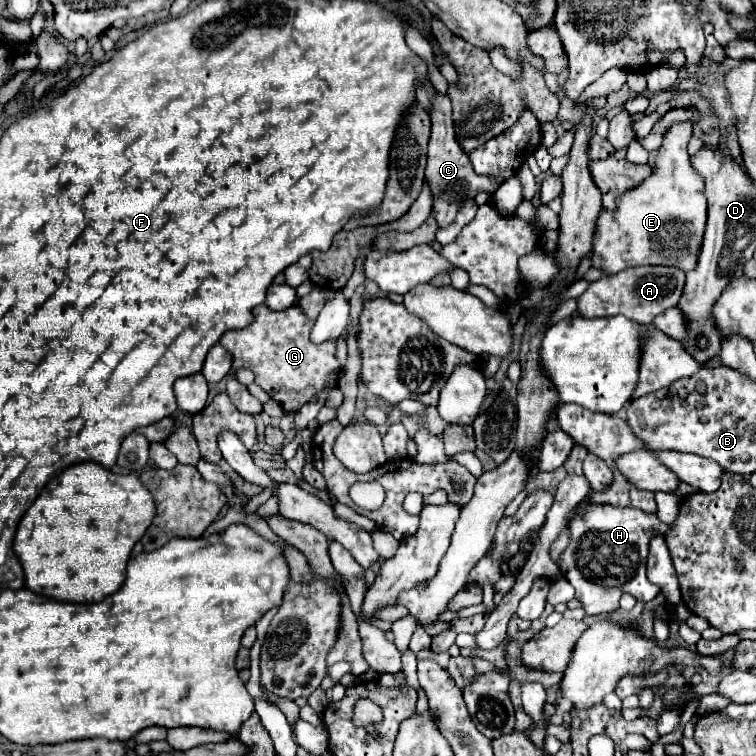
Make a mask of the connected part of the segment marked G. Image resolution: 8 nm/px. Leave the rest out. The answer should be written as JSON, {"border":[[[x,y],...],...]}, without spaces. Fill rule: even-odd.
{"border":[[[260,304],[254,310],[254,322],[240,330],[228,330],[220,344],[232,352],[234,370],[250,368],[256,376],[256,384],[282,406],[284,414],[294,414],[328,384],[334,384],[336,372],[340,372],[336,360],[336,338],[314,344],[310,340],[312,326],[314,320],[308,318],[300,306],[274,312],[266,304]]]}

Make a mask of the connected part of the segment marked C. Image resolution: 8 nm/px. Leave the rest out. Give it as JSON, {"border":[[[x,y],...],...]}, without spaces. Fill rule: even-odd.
{"border":[[[436,92],[436,96],[432,98],[432,108],[430,108],[430,118],[432,118],[432,134],[430,134],[430,142],[428,142],[428,166],[426,166],[426,180],[432,188],[432,196],[434,196],[434,210],[432,216],[436,216],[438,226],[448,226],[456,212],[458,206],[470,198],[468,190],[488,190],[490,194],[498,190],[498,178],[496,176],[478,176],[468,160],[468,154],[462,150],[462,146],[456,140],[456,132],[454,132],[454,120],[452,120],[452,106],[450,106],[450,98],[446,94]]]}

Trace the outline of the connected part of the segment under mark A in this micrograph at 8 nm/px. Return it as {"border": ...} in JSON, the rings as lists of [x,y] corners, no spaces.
{"border":[[[628,268],[616,276],[602,276],[592,282],[588,290],[576,300],[576,312],[582,318],[604,318],[604,316],[628,316],[638,324],[650,324],[658,314],[678,304],[684,288],[684,272],[678,268]]]}

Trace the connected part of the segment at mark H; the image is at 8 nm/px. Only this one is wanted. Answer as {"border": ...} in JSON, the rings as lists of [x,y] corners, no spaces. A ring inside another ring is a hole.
{"border":[[[588,506],[570,522],[572,542],[562,554],[560,572],[576,588],[576,598],[582,600],[588,616],[614,612],[624,592],[642,602],[656,598],[660,586],[656,588],[646,578],[648,544],[656,534],[666,534],[668,528],[670,526],[660,522],[656,514],[614,506]]]}

